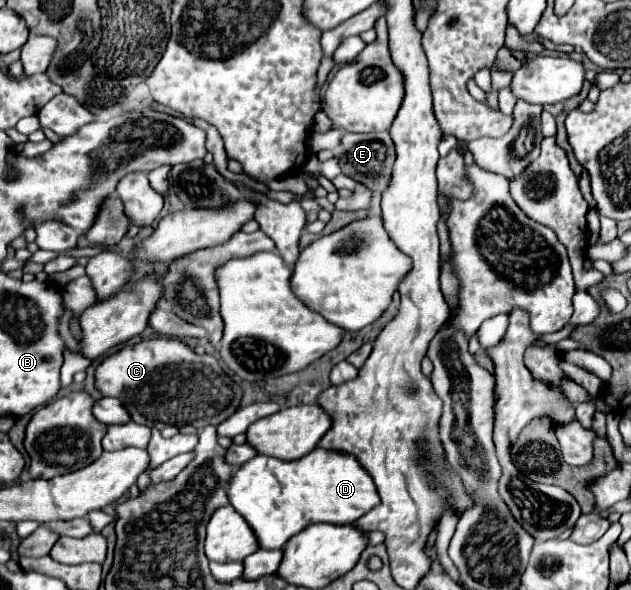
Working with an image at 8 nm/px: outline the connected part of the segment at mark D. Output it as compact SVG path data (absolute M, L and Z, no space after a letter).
M324 448L292 462L258 454L232 474L228 500L246 518L264 550L280 550L308 524L352 524L380 502L376 484L352 454Z

